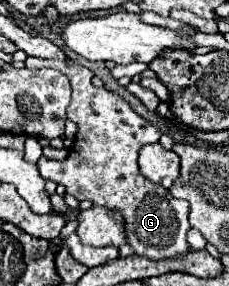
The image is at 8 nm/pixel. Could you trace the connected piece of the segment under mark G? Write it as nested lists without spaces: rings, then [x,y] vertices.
[[[27,57],[25,67],[43,69],[53,67],[65,73],[73,87],[71,107],[67,107],[67,117],[77,123],[79,131],[75,135],[75,143],[63,161],[51,161],[41,157],[37,167],[43,179],[51,179],[55,183],[63,183],[67,193],[75,199],[89,199],[95,207],[105,207],[109,211],[119,211],[125,221],[127,243],[133,247],[137,255],[149,259],[171,259],[189,253],[187,231],[191,229],[187,215],[189,203],[175,199],[167,189],[151,183],[141,175],[137,165],[137,153],[147,143],[157,143],[161,131],[139,117],[127,101],[123,101],[117,93],[107,91],[105,87],[93,87],[91,77],[93,71],[79,63],[63,63],[53,59],[37,59]]]

